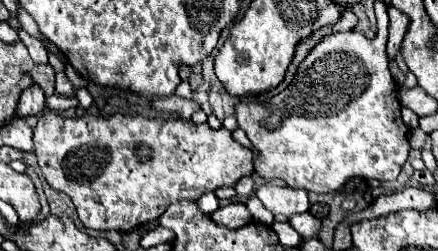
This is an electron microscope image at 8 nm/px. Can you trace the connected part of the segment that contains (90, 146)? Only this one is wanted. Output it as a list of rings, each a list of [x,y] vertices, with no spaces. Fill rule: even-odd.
[[[45,112],[35,130],[37,164],[53,190],[65,192],[77,208],[77,216],[85,228],[129,232],[143,222],[157,220],[173,200],[197,200],[201,194],[221,186],[233,186],[239,178],[253,174],[253,154],[231,138],[227,128],[213,130],[209,124],[193,124],[191,120],[165,120],[143,116],[91,116],[63,118],[57,112]]]

